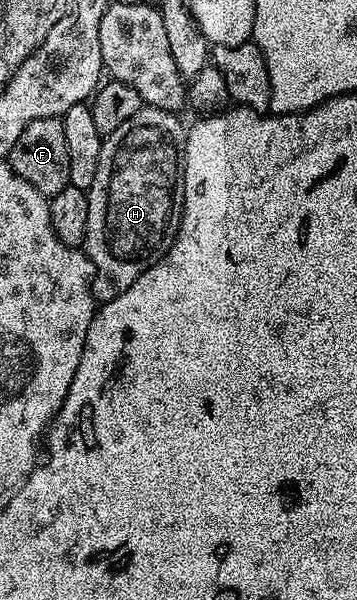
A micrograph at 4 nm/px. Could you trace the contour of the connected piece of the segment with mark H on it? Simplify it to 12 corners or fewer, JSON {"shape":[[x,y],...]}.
{"shape":[[143,106],[86,193],[92,291],[124,294],[182,221],[187,134]]}

